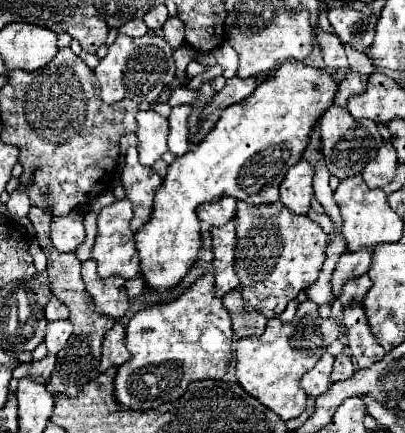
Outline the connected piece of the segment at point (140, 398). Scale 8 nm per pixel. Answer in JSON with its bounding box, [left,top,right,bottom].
[115,274,233,410]

